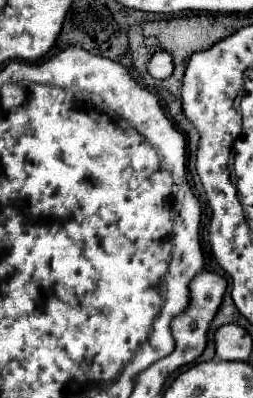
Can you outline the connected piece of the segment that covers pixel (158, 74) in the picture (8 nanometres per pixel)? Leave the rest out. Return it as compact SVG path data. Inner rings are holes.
M155 52L151 56L151 60L147 62L147 72L157 78L163 80L167 76L171 76L173 72L173 64L171 64L171 54L169 52Z

